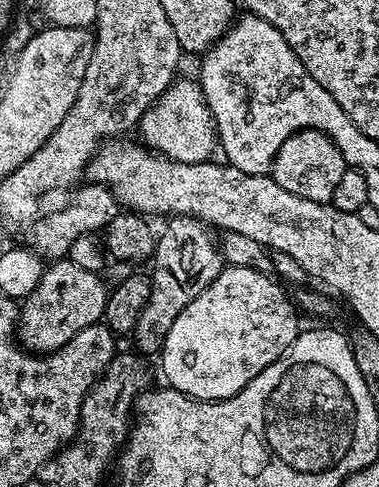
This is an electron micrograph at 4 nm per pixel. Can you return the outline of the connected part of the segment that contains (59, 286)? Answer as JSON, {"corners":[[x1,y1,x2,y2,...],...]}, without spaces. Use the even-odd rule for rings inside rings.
{"corners":[[69,260,51,261,41,271,35,290,21,303,16,323,17,341,35,354,59,350,72,340,72,336,76,336,76,332,84,332,84,328,103,321,107,293,108,287,101,273,80,268]]}

